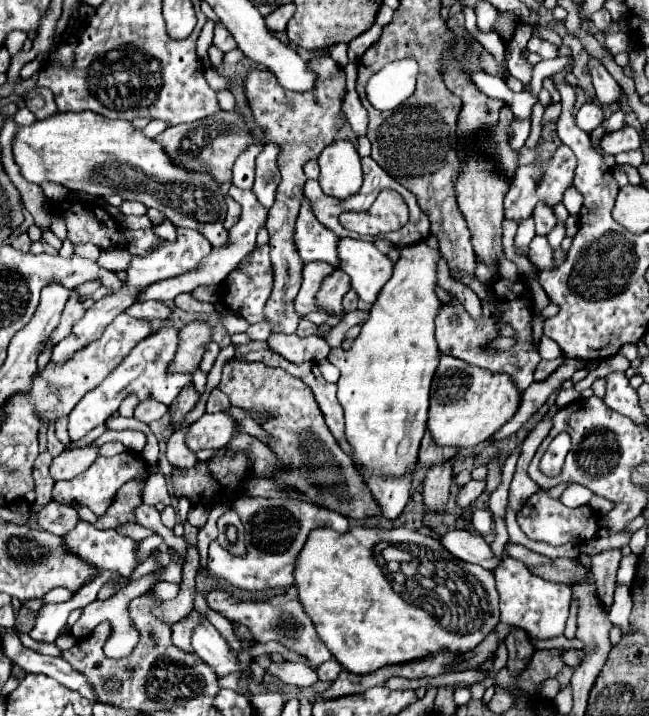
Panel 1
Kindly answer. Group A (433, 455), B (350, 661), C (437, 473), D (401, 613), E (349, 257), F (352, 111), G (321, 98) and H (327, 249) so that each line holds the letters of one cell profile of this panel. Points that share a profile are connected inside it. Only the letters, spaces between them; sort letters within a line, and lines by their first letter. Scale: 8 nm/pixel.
A
B D
C
E
F
G
H

